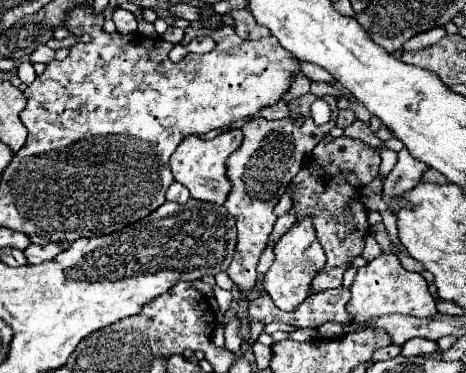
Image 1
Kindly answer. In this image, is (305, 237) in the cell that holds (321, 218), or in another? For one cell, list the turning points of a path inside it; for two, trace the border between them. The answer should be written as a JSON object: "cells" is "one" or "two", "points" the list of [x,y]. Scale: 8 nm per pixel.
{"cells":"two","points":[[297,222],[307,218],[312,220],[316,239],[320,242],[326,254],[326,264],[321,271],[316,273],[316,276],[313,276],[309,294]]}

